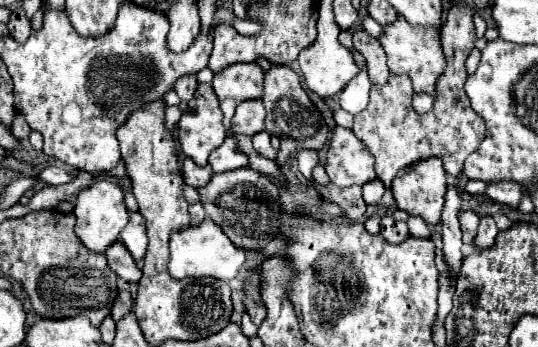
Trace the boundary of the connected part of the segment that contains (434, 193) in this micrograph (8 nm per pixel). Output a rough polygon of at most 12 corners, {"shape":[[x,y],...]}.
{"shape":[[414,161],[392,181],[398,209],[440,223],[446,171]]}

